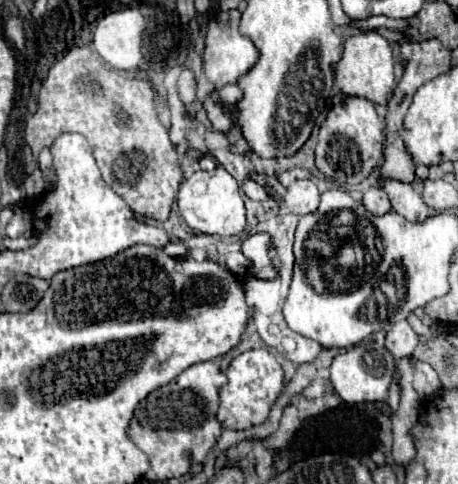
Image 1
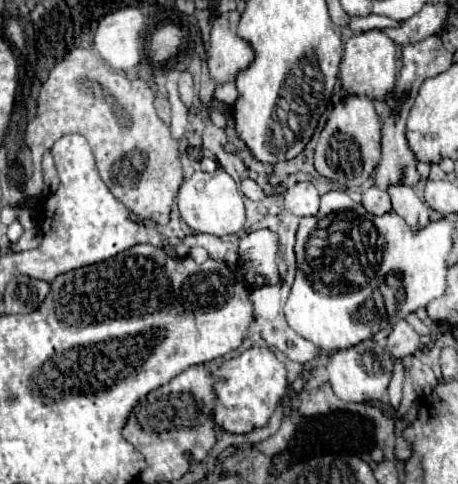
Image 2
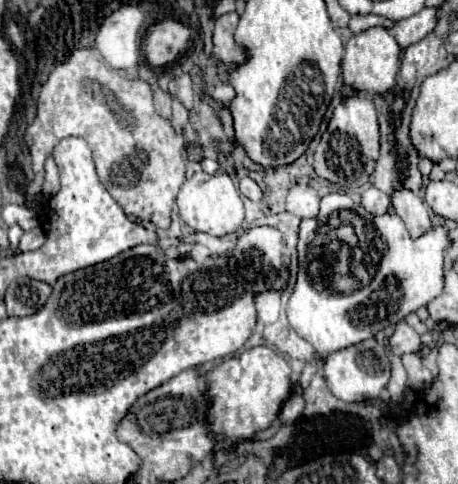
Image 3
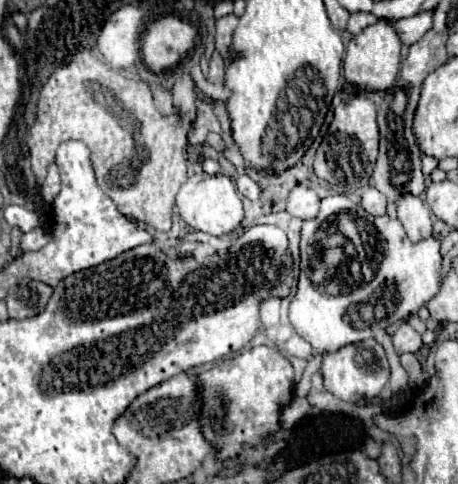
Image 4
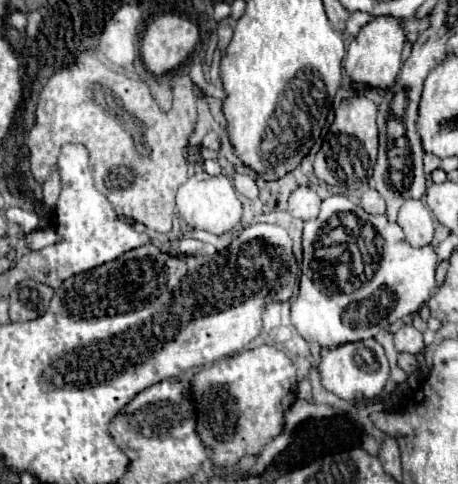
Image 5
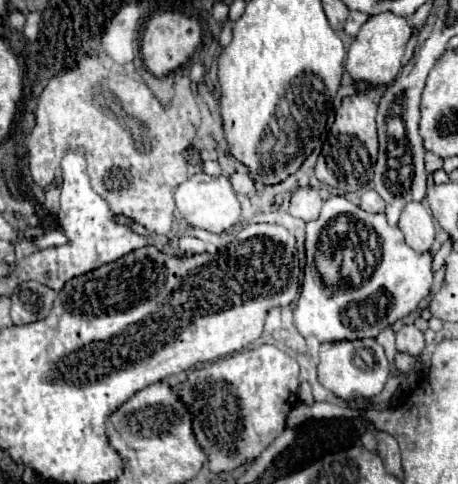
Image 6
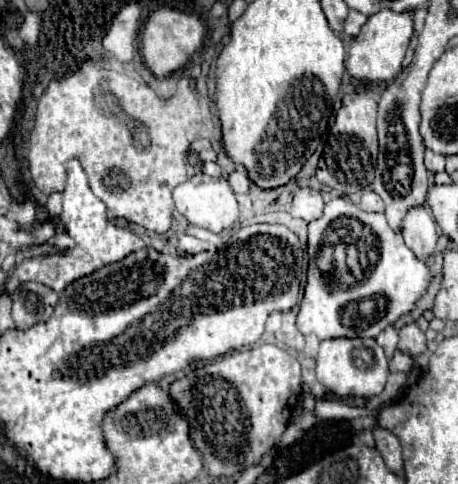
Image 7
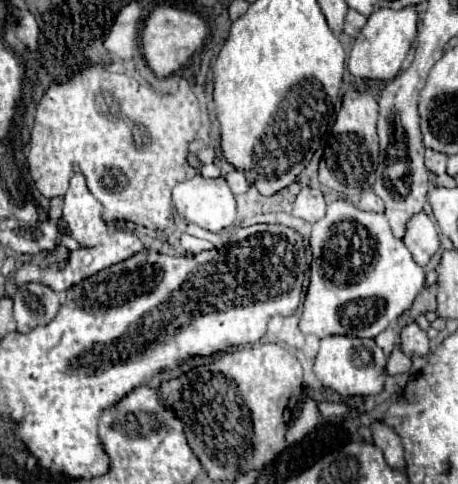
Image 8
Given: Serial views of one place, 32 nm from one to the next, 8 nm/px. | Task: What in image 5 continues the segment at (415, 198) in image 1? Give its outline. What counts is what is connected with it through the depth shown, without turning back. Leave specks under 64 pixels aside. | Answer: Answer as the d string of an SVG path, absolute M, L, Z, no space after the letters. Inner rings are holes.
M414 198L406 200L398 212L398 224L404 228L404 234L408 236L410 244L420 246L432 242L434 222L430 208L422 200L414 200Z

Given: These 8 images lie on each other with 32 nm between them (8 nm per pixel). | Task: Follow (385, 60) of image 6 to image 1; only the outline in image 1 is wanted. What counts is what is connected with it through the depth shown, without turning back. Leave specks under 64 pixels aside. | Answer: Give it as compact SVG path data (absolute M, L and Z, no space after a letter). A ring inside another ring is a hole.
M374 30L352 34L344 42L342 58L334 64L334 84L348 96L360 96L374 104L386 106L396 84L394 56L392 56L392 46L388 44L388 40Z

